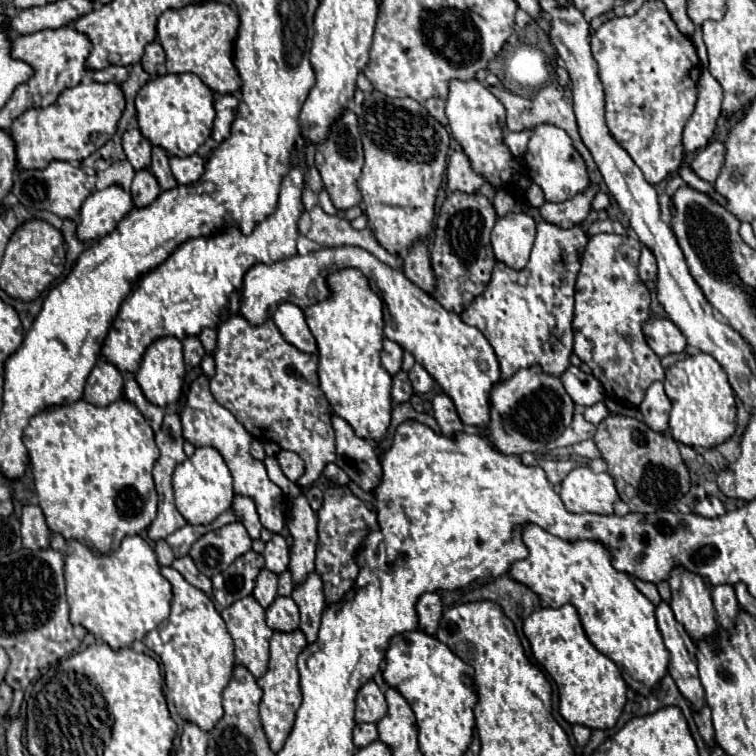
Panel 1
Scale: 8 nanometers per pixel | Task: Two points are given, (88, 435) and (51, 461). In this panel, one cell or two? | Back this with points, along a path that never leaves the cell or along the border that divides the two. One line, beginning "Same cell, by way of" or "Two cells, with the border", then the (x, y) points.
Same cell, by way of (88, 448), (58, 450), (48, 453)

